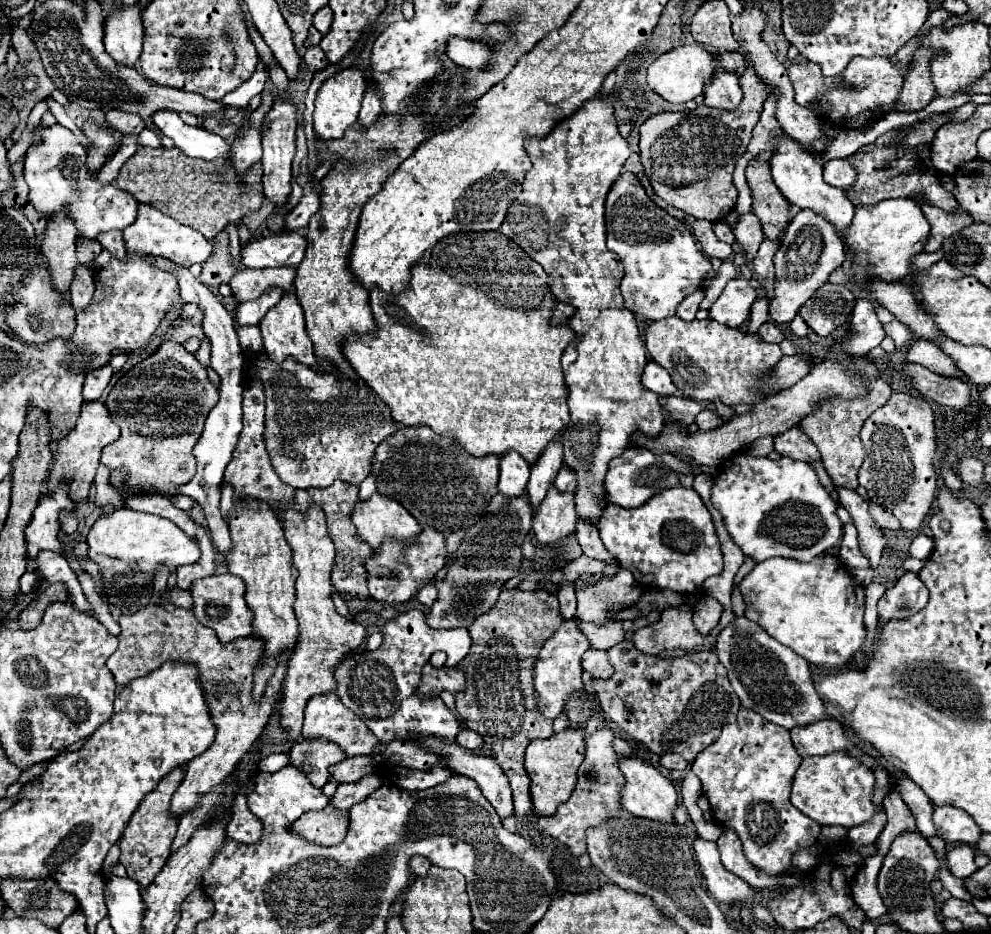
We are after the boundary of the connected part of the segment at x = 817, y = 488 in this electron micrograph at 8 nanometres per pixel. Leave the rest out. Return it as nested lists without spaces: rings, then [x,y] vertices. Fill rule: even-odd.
[[[745,452],[733,454],[715,478],[711,504],[723,514],[723,524],[733,542],[755,562],[769,558],[811,562],[831,550],[843,534],[837,504],[821,486],[815,470],[807,462],[787,456],[771,460],[753,458]]]

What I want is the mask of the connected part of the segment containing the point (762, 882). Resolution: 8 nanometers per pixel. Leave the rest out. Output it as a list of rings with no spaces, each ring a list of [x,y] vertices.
[[[725,830],[719,840],[719,854],[721,854],[721,862],[727,870],[731,870],[733,874],[741,876],[745,882],[749,882],[749,886],[753,886],[755,890],[763,888],[763,886],[773,886],[775,880],[777,884],[783,882],[783,878],[769,878],[769,876],[761,876],[753,870],[753,866],[749,866],[749,862],[745,862],[743,858],[743,850],[741,850],[741,840],[737,838],[737,834],[733,834],[731,830]]]

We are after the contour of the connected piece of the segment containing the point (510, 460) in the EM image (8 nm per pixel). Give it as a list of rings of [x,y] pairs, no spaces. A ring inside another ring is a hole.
[[[507,454],[501,458],[501,476],[499,476],[499,492],[505,498],[519,498],[527,492],[529,482],[529,466],[519,454]]]

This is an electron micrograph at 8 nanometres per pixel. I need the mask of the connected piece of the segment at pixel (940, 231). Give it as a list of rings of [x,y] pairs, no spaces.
[[[921,204],[927,222],[931,224],[931,236],[929,242],[925,246],[925,252],[937,252],[941,250],[945,238],[957,234],[957,230],[963,230],[965,226],[973,224],[973,218],[969,212],[965,212],[963,208],[957,208],[953,212],[945,212],[941,208],[929,206],[929,204]]]

